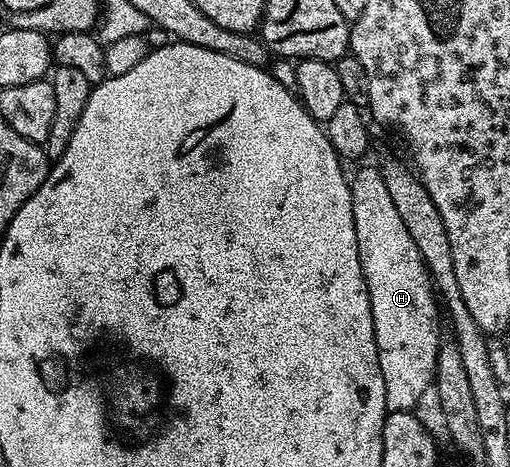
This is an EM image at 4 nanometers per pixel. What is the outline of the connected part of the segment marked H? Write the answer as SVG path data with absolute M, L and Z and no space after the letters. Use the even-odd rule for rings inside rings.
M362 167L348 179L352 197L352 221L356 225L356 245L360 253L360 269L368 285L368 301L372 305L372 325L374 340L378 346L378 364L384 377L384 397L387 412L409 411L417 408L422 394L431 390L434 372L438 370L438 349L444 342L442 327L438 324L440 299L431 282L426 263L421 257L420 249L412 236L400 221L396 205L392 203L391 194L384 185L384 177L379 168Z

